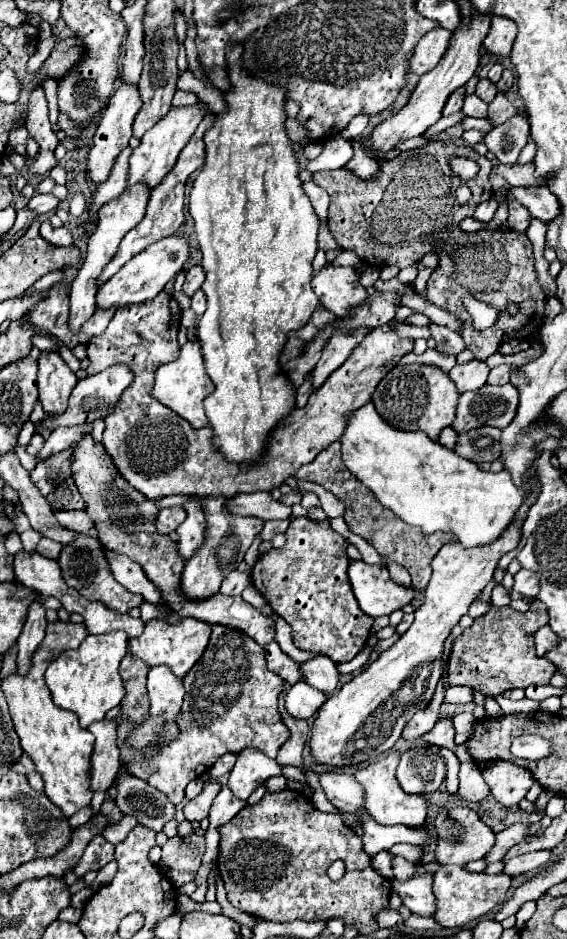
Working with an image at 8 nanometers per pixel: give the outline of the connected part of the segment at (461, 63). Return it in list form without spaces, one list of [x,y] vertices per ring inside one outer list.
[[[475,12],[475,14],[471,14],[471,24],[469,26],[459,26],[453,32],[451,46],[449,46],[447,54],[443,56],[443,60],[431,72],[427,72],[427,74],[421,76],[421,82],[413,90],[409,102],[399,112],[387,116],[383,122],[379,122],[373,128],[373,132],[369,136],[371,148],[367,148],[361,138],[357,138],[357,140],[351,142],[353,144],[353,158],[345,164],[345,168],[349,168],[353,174],[357,174],[363,180],[369,180],[369,176],[375,176],[377,168],[381,168],[383,156],[387,152],[391,152],[401,140],[423,134],[429,126],[433,126],[441,118],[441,110],[443,110],[445,100],[449,98],[449,94],[455,92],[457,88],[461,88],[477,72],[479,46],[483,44],[483,38],[485,38],[485,34],[489,30],[489,20],[491,20],[491,14]]]

